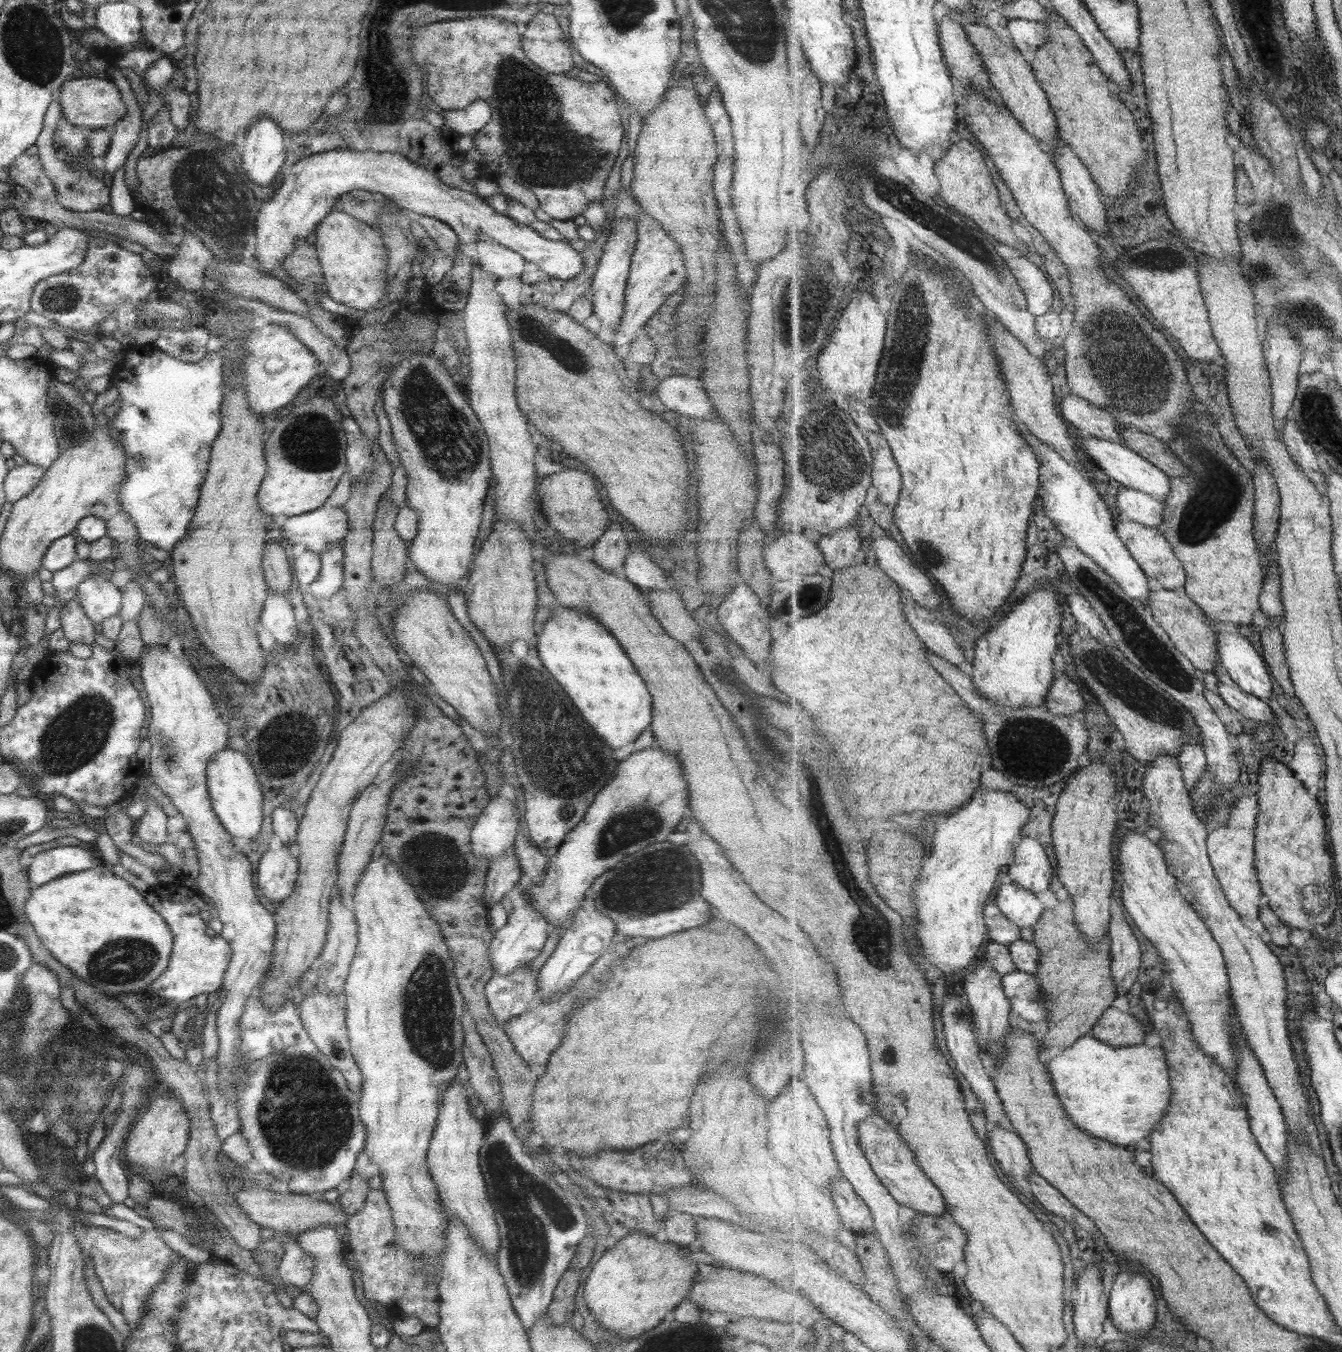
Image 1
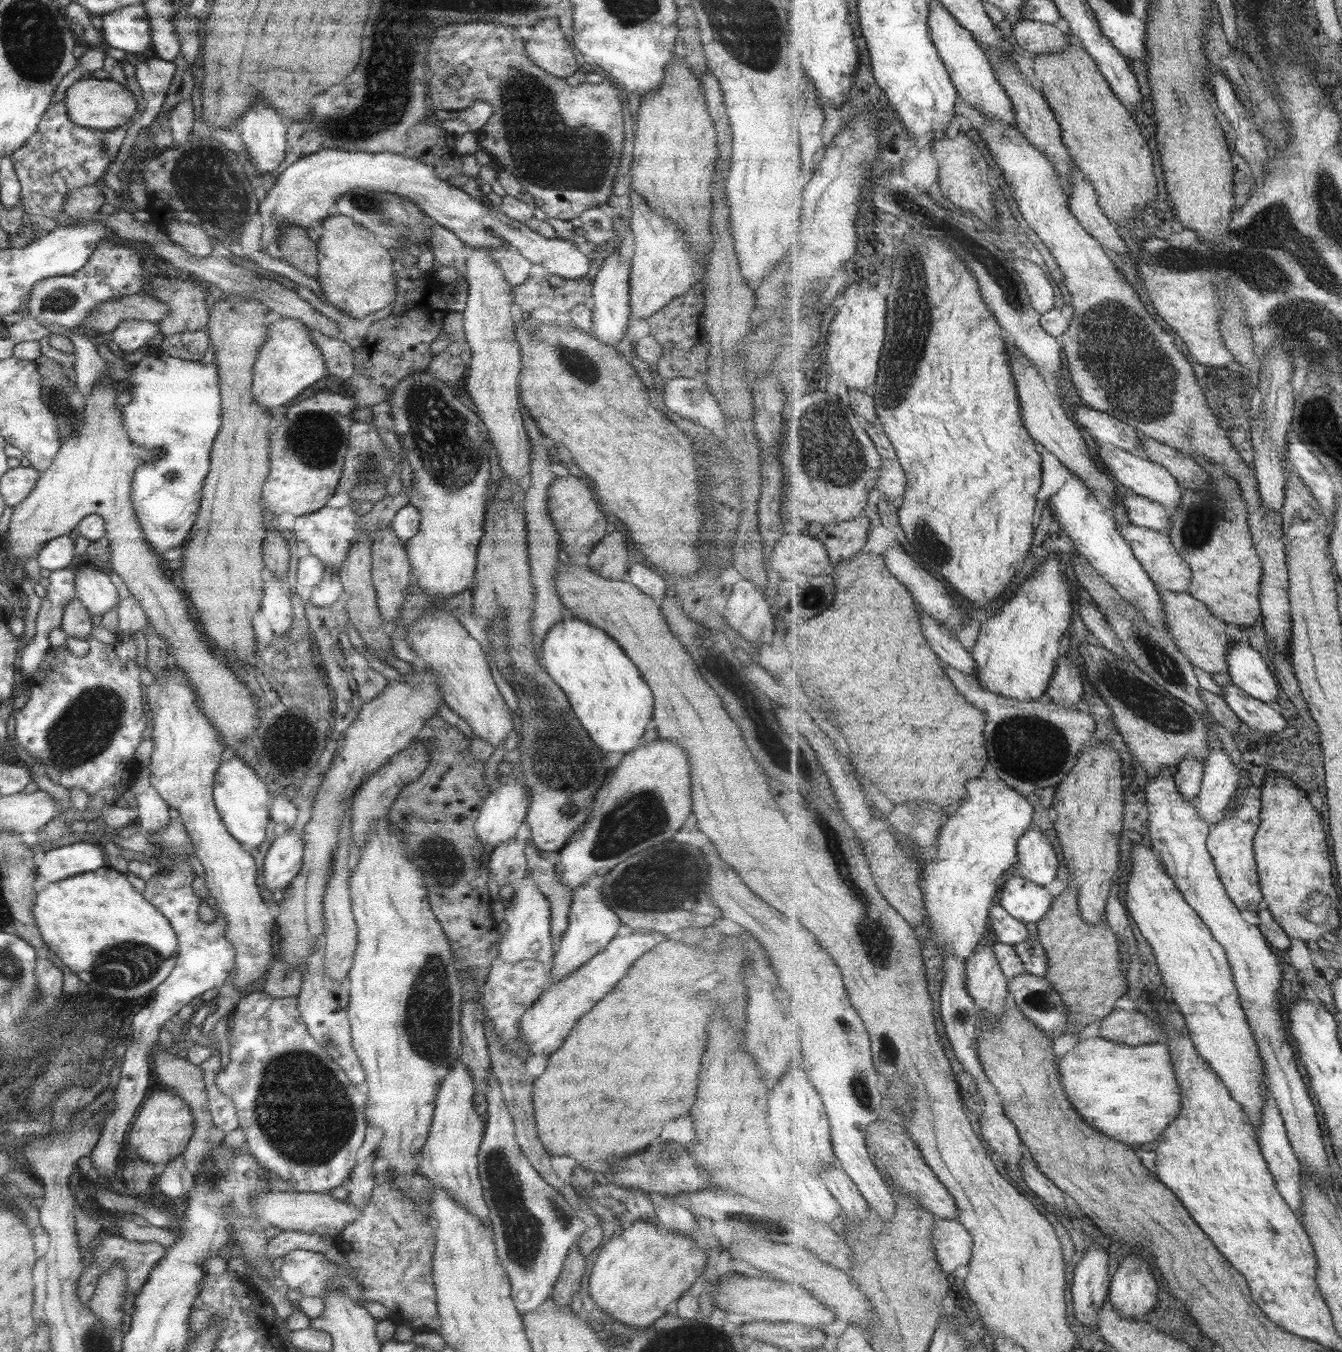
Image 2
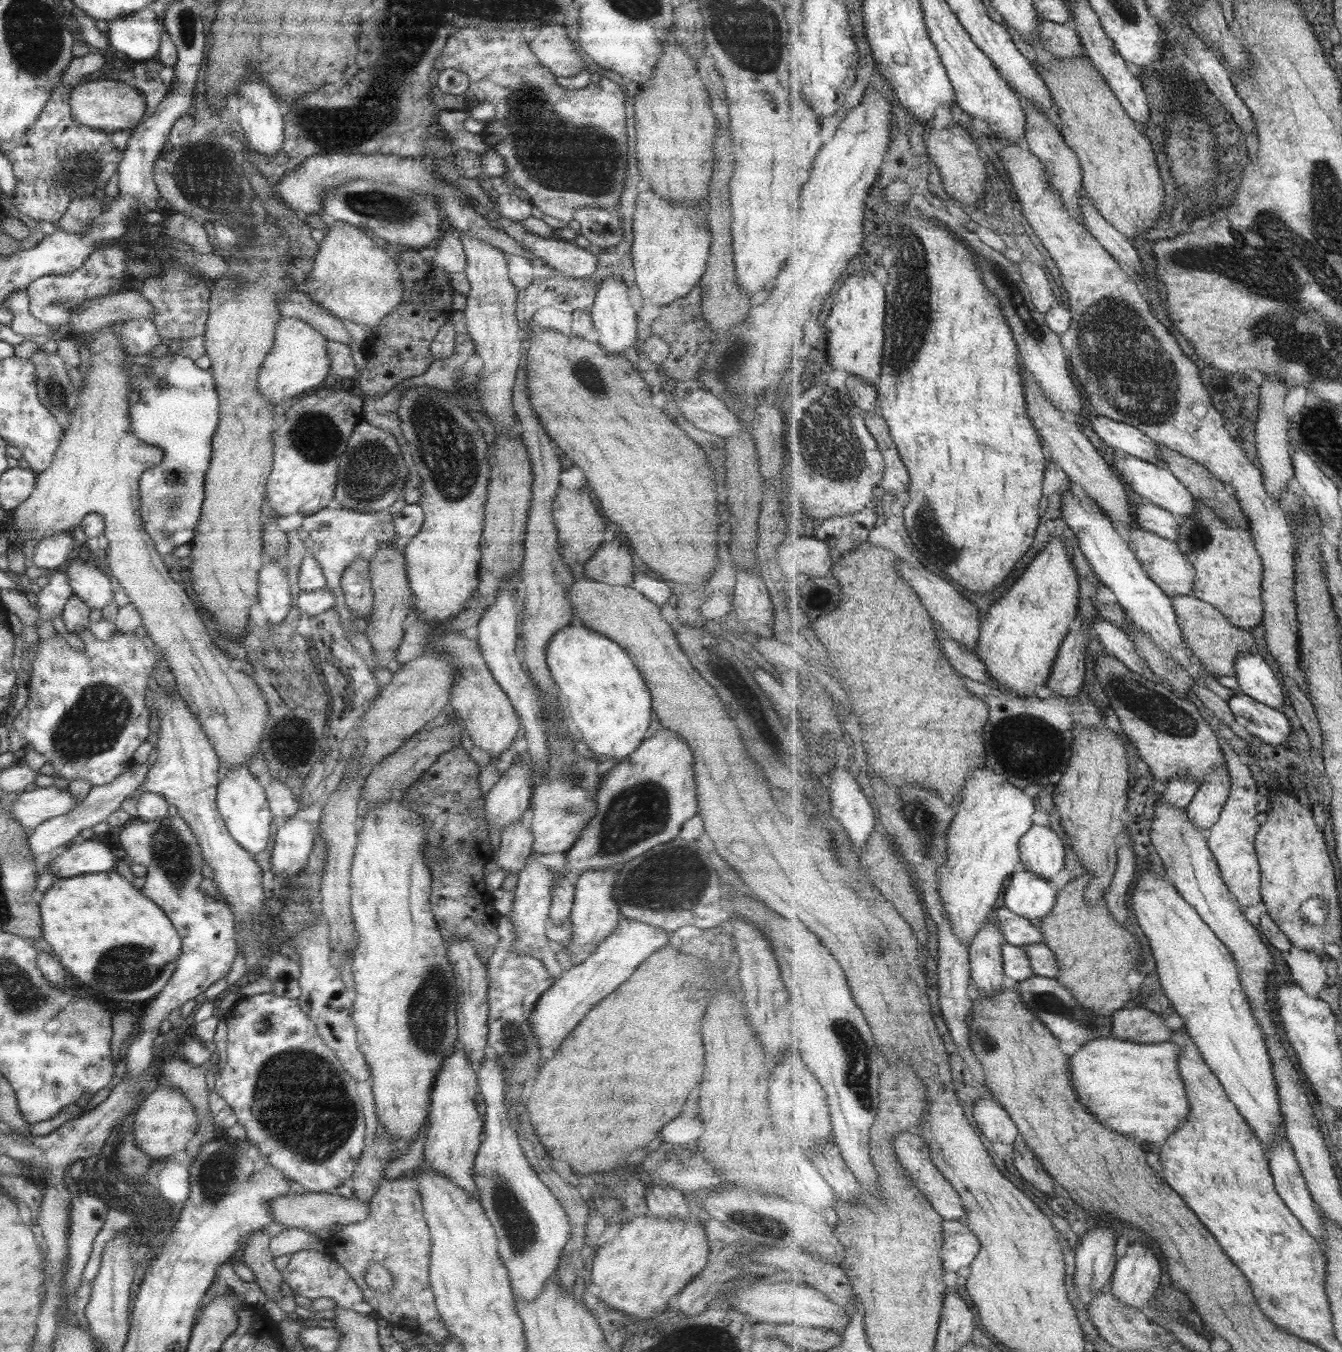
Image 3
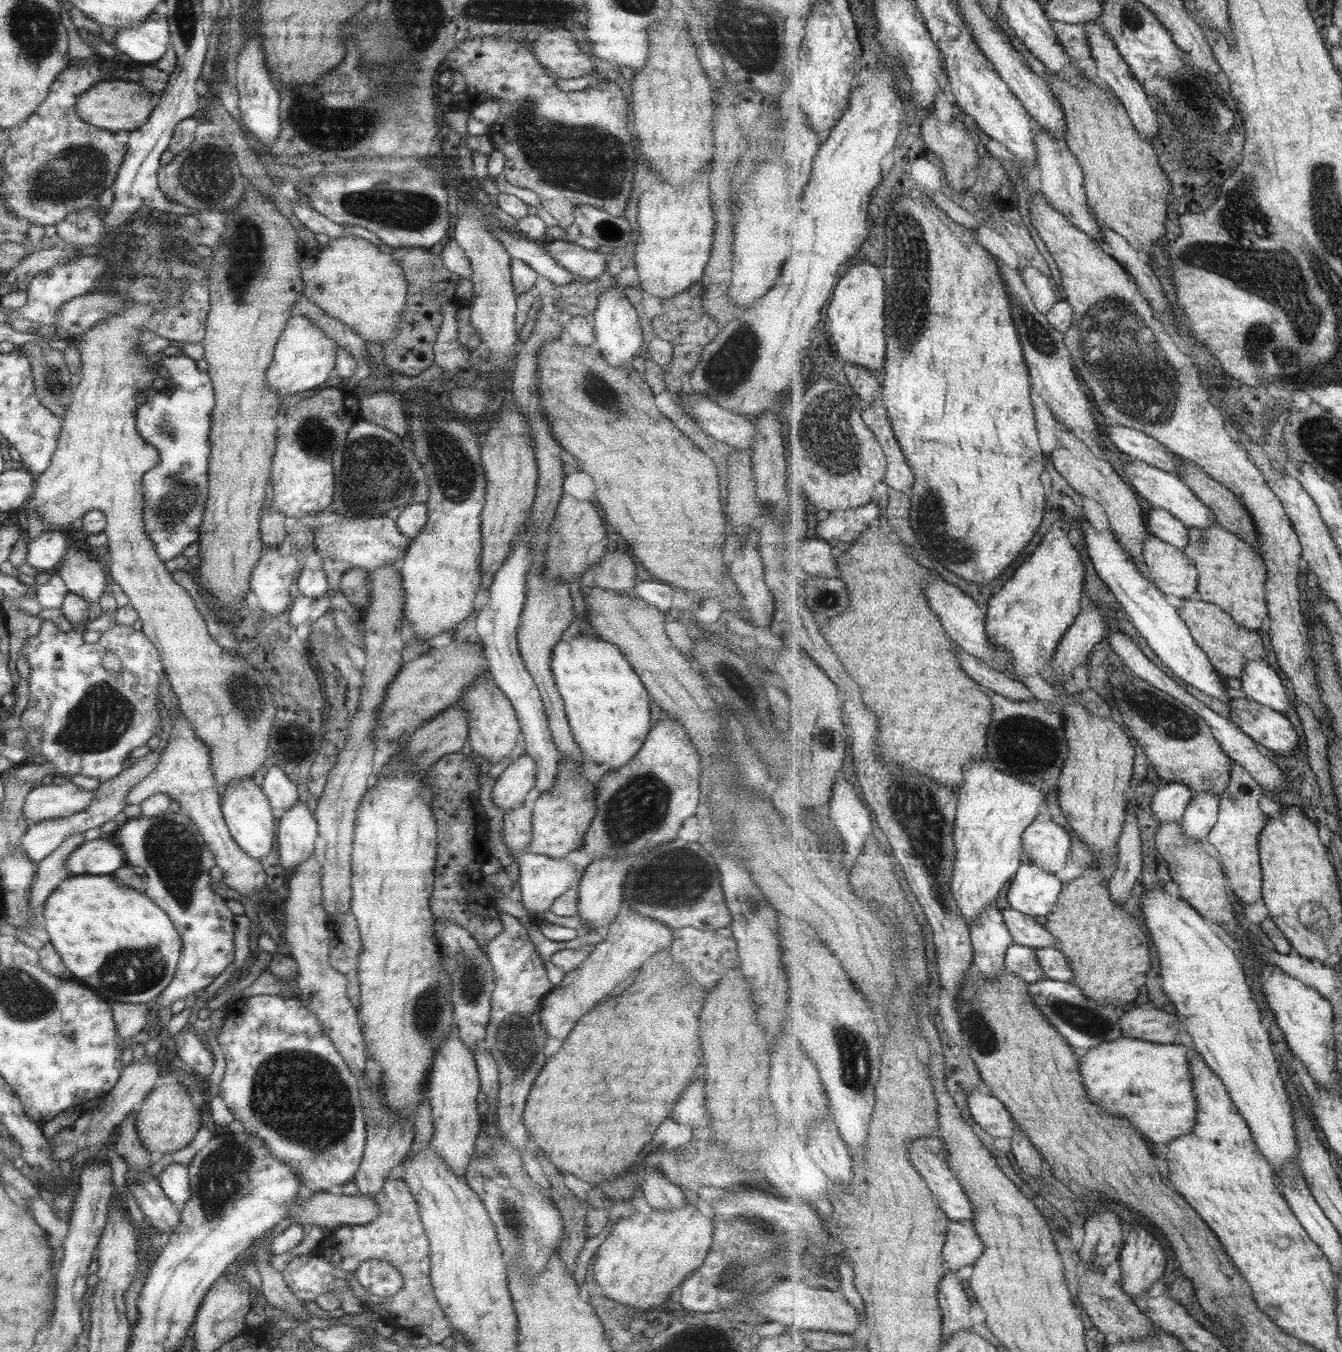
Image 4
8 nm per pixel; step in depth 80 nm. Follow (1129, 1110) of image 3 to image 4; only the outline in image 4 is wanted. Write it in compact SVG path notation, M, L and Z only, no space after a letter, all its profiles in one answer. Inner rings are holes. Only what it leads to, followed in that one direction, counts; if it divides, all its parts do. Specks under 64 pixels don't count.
M1128 1037L1103 1042L1082 1052L1080 1071L1083 1084L1091 1102L1113 1112L1115 1116L1127 1118L1153 1144L1163 1143L1167 1146L1171 1140L1189 1134L1197 1122L1198 1102L1190 1073L1191 1052L1182 1045L1161 1045Z

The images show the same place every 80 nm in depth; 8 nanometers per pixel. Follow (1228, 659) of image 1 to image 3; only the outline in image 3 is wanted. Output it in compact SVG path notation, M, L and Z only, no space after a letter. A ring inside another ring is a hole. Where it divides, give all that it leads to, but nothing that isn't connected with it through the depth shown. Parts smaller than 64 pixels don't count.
M1253 651L1238 658L1235 677L1238 689L1252 696L1255 701L1271 708L1283 709L1286 694L1283 680L1277 678L1275 670L1259 652Z

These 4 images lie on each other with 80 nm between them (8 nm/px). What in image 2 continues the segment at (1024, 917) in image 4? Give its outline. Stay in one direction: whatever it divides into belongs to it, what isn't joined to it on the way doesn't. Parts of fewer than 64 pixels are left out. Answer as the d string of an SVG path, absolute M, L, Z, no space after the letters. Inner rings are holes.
M1000 904L991 906L989 923L998 942L1015 946L1034 938L1025 923L1011 916Z

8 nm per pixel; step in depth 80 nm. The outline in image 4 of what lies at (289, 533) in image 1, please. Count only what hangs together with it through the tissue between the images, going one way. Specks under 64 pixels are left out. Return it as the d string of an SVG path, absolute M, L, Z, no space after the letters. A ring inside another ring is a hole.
M331 510L329 513L318 513L312 522L314 534L314 551L321 559L321 570L326 577L328 591L338 591L341 576L350 569L361 568L367 572L395 564L404 555L409 539L399 534L396 524L388 517L376 516L366 519L350 519Z

